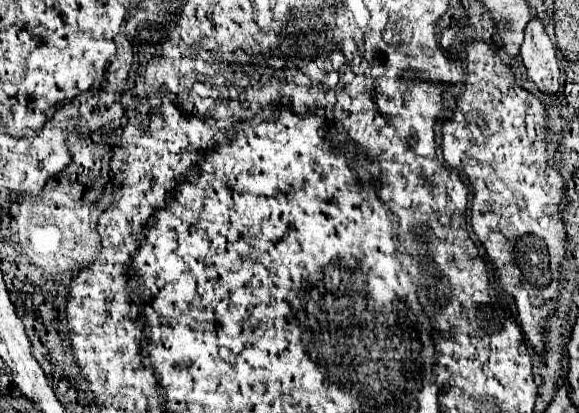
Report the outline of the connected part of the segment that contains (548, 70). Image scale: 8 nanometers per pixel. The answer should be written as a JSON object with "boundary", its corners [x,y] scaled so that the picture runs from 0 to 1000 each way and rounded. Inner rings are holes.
{"boundary":[[[921,41],[907,70],[907,104],[900,109],[900,143],[910,162],[910,182],[914,191],[921,191],[927,201],[927,211],[934,220],[945,225],[962,225],[965,220],[965,143],[962,143],[962,119],[955,109],[955,99],[948,94],[948,85],[941,80],[941,65],[934,56],[934,46]]]}

